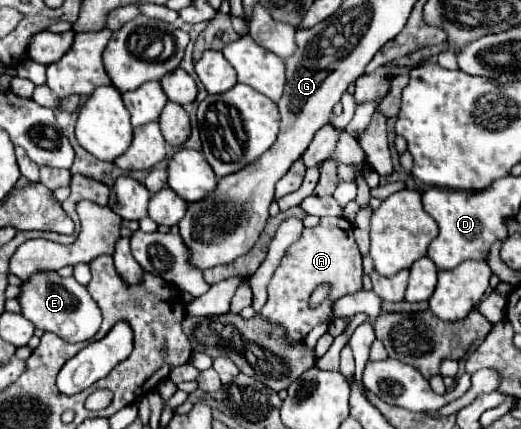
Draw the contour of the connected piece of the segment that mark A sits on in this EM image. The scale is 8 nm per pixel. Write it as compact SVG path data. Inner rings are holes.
M322 217L320 223L312 229L304 229L302 237L286 251L280 267L274 271L274 277L268 283L268 301L262 307L260 315L284 329L284 339L292 345L302 341L310 329L320 323L326 323L332 313L336 299L356 293L362 289L362 255L354 241L352 223L344 217ZM318 283L330 283L330 297L316 309L308 307L308 297Z

